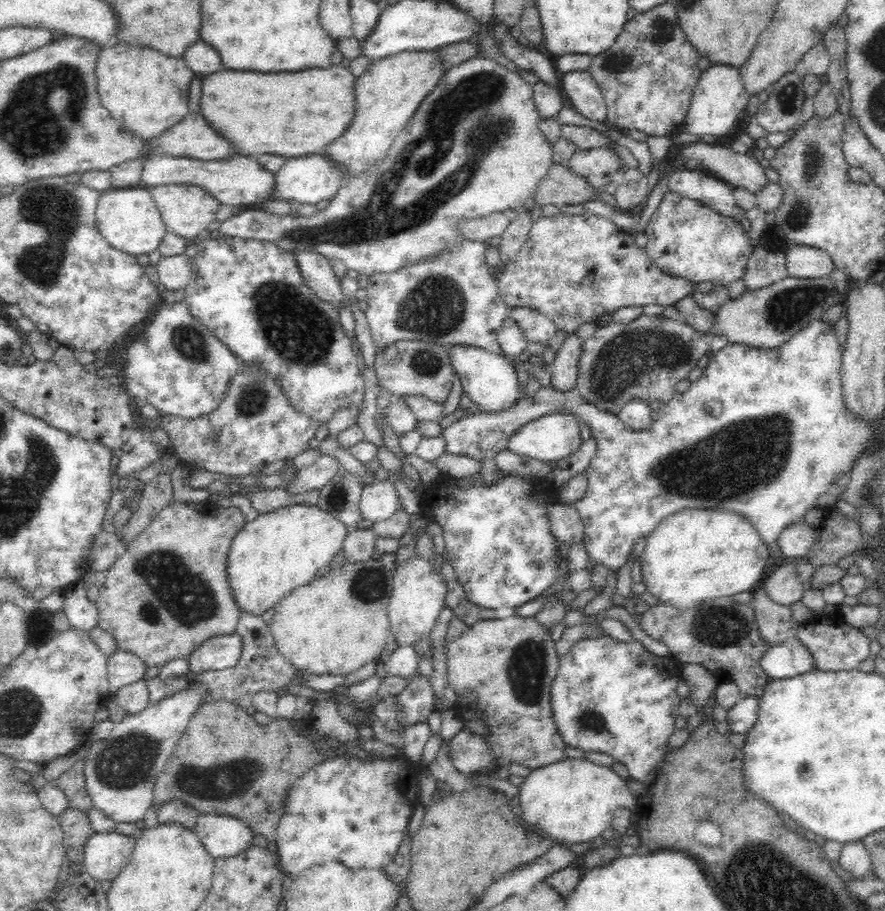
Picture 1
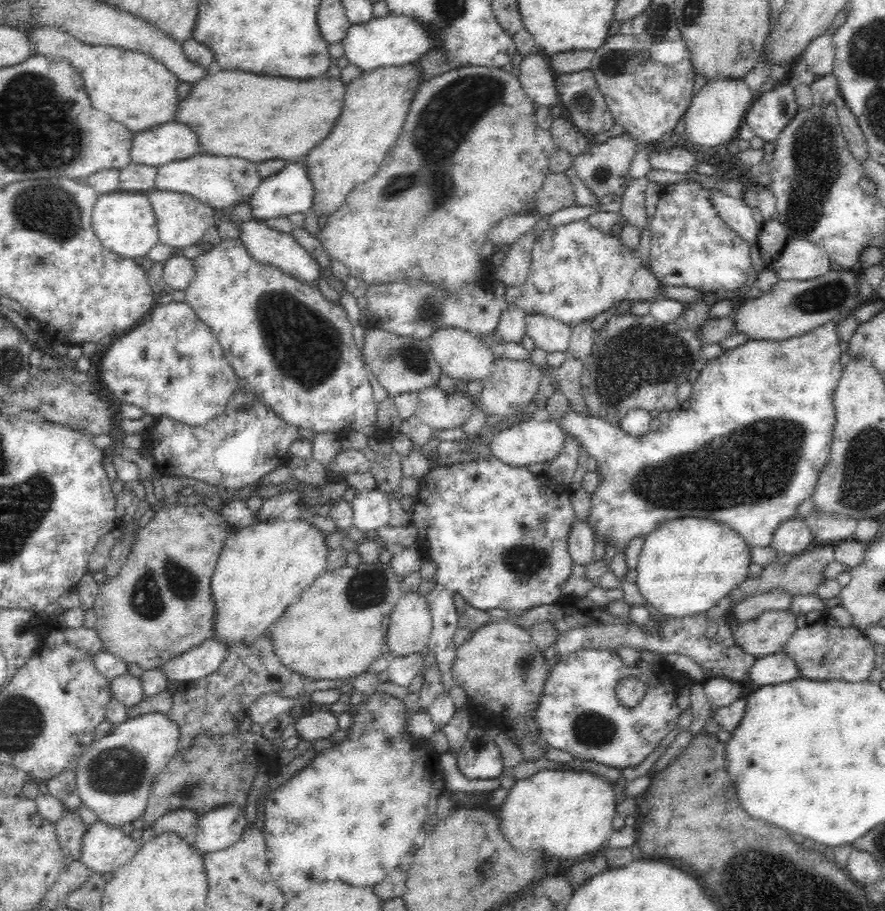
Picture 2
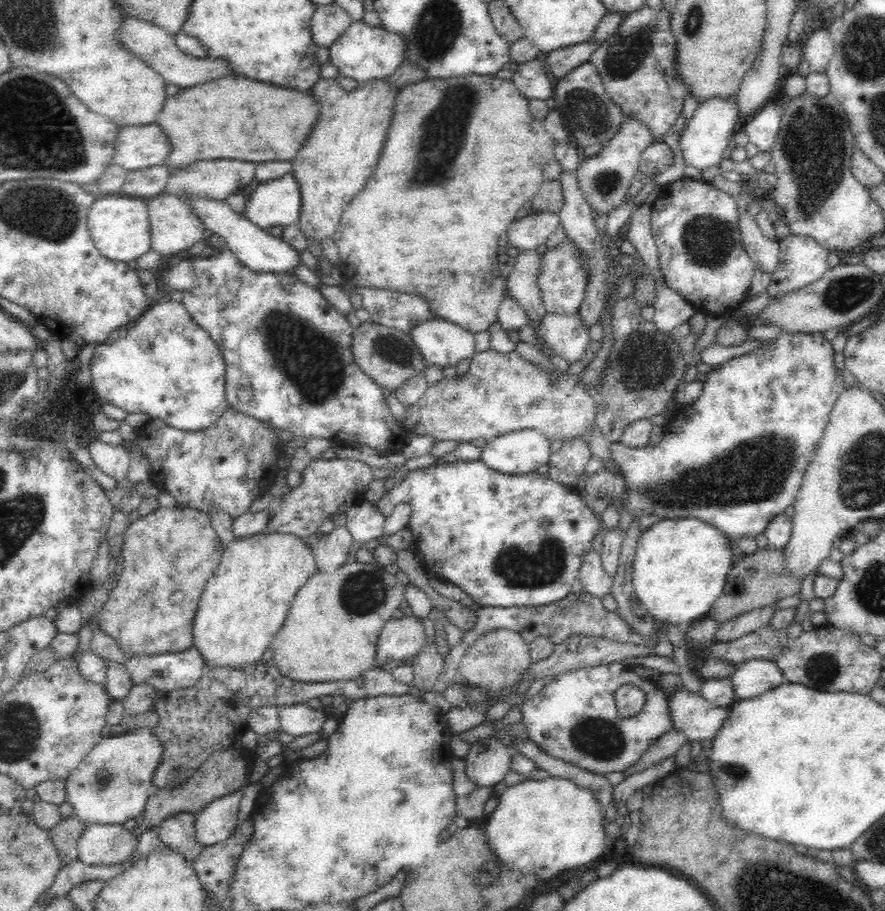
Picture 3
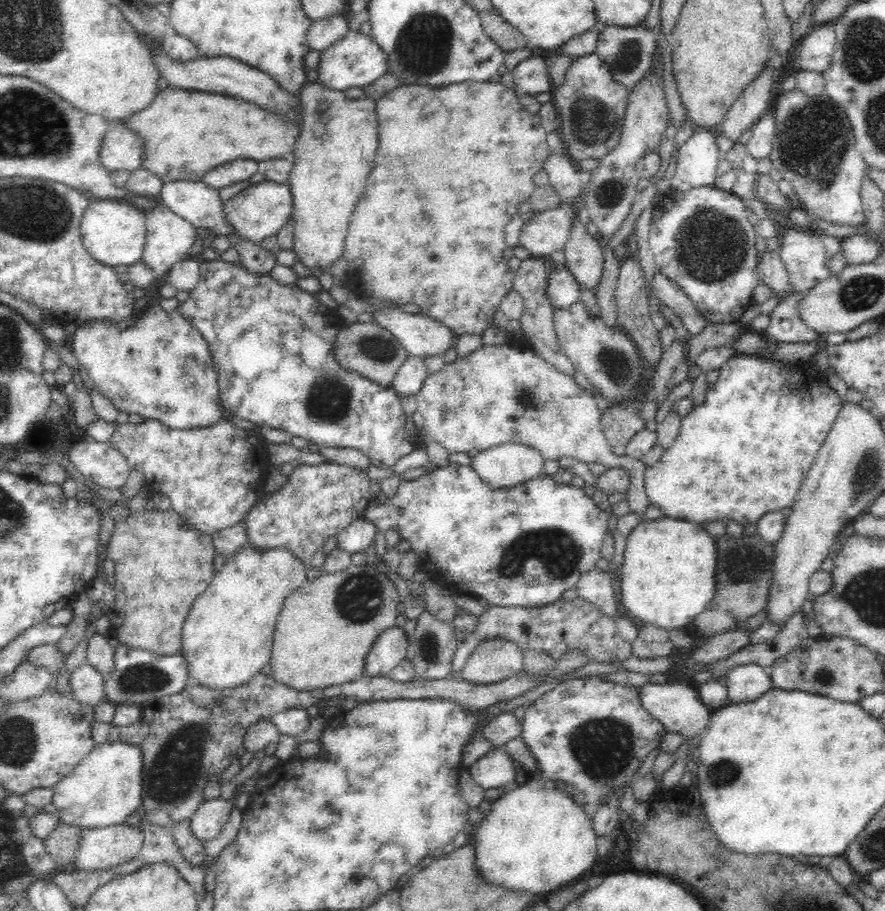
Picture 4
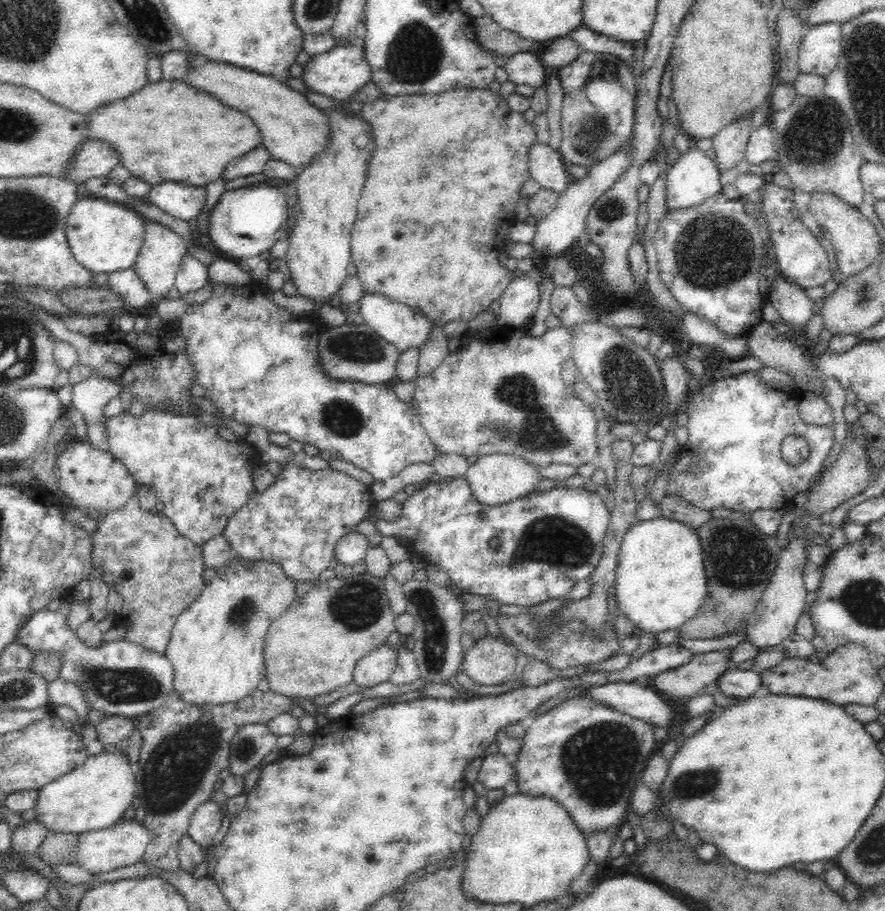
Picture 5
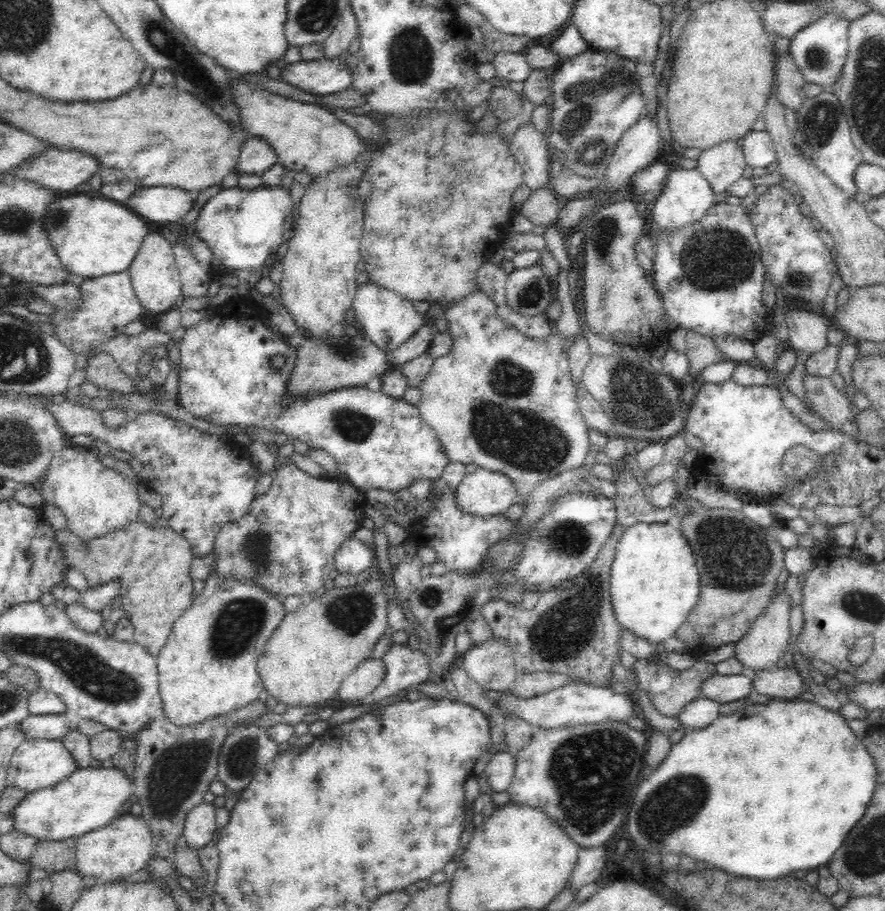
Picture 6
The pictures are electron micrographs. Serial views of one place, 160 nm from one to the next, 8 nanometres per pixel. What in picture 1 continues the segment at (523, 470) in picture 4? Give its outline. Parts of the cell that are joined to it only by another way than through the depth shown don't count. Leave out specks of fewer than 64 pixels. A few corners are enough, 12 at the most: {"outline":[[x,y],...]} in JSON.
{"outline":[[570,412],[523,424],[510,452],[548,463],[574,454],[580,426]]}

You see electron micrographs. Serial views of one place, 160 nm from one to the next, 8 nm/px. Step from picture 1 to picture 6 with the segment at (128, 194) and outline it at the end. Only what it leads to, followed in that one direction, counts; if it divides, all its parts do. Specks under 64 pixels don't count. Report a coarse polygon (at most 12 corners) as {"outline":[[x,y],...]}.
{"outline":[[86,194],[48,204],[48,243],[86,279],[126,270],[152,229]]}

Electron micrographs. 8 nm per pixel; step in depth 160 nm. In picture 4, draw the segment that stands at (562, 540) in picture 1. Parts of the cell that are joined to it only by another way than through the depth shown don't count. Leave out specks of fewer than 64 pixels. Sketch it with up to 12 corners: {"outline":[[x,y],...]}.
{"outline":[[590,570],[575,589],[610,619],[621,616],[610,573]]}

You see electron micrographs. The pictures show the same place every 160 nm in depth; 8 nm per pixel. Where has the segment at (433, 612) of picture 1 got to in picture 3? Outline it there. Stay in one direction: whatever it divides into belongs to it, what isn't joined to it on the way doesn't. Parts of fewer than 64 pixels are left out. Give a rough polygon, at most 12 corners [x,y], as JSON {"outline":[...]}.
{"outline":[[398,614],[382,629],[373,668],[422,648],[419,617]]}

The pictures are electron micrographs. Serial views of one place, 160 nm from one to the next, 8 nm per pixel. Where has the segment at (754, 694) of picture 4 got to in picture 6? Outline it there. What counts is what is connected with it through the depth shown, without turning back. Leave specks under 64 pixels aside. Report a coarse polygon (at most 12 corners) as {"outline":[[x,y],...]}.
{"outline":[[742,673],[712,675],[701,697],[718,704],[749,696],[752,680]]}

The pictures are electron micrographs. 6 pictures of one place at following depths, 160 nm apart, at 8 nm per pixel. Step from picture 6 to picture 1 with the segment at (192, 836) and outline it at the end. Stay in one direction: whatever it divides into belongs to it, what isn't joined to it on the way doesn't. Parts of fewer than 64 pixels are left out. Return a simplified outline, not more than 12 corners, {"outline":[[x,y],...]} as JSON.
{"outline":[[200,814],[194,831],[214,859],[243,854],[254,836],[226,814]]}

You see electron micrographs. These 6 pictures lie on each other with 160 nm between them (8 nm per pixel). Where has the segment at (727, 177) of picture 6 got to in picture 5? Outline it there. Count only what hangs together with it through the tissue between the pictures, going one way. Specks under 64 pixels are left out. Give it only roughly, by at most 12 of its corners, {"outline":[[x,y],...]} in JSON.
{"outline":[[752,115],[712,139],[720,175],[745,161]]}

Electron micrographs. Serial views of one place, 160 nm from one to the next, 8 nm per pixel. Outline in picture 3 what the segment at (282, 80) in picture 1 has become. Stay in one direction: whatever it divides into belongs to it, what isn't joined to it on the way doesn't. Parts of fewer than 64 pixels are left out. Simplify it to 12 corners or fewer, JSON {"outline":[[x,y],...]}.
{"outline":[[233,76],[168,96],[170,175],[202,160],[291,161],[308,93]]}

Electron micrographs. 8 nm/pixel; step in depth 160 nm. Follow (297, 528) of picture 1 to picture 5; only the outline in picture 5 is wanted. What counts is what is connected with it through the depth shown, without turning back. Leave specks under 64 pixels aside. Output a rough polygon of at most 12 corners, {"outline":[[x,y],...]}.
{"outline":[[231,559],[178,615],[174,694],[232,704],[295,601],[275,562]]}

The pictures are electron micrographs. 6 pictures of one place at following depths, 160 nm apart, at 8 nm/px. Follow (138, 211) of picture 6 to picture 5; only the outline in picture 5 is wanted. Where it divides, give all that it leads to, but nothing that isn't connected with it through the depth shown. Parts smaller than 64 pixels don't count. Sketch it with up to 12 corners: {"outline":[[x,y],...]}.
{"outline":[[166,181],[144,200],[173,218],[190,221],[206,202],[206,187]]}

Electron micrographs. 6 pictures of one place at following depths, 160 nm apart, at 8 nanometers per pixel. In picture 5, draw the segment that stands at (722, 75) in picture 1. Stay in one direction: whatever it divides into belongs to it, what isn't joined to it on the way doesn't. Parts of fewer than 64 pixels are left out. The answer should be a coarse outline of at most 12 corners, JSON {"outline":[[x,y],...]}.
{"outline":[[692,145],[667,172],[667,212],[723,188],[714,160]]}

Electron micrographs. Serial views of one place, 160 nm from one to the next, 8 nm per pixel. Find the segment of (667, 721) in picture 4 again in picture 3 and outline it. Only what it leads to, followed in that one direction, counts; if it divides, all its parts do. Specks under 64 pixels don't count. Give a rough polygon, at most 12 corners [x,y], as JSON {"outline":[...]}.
{"outline":[[684,687],[669,696],[672,728],[711,740],[730,709]]}

